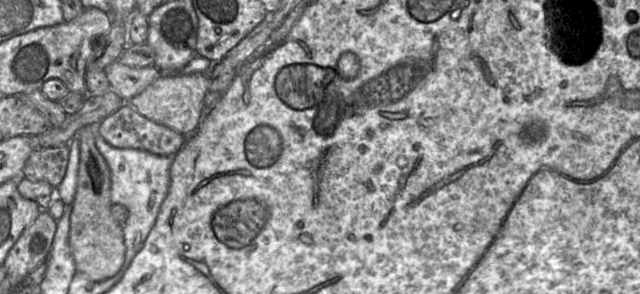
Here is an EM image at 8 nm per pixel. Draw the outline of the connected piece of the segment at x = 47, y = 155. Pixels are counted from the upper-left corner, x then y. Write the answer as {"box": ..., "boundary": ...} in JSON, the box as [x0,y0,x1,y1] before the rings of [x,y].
{"box":[23,144,69,188],"boundary":[[[68,144],[34,149],[23,167],[23,176],[31,181],[46,181],[54,188],[62,182],[69,160]]]}

